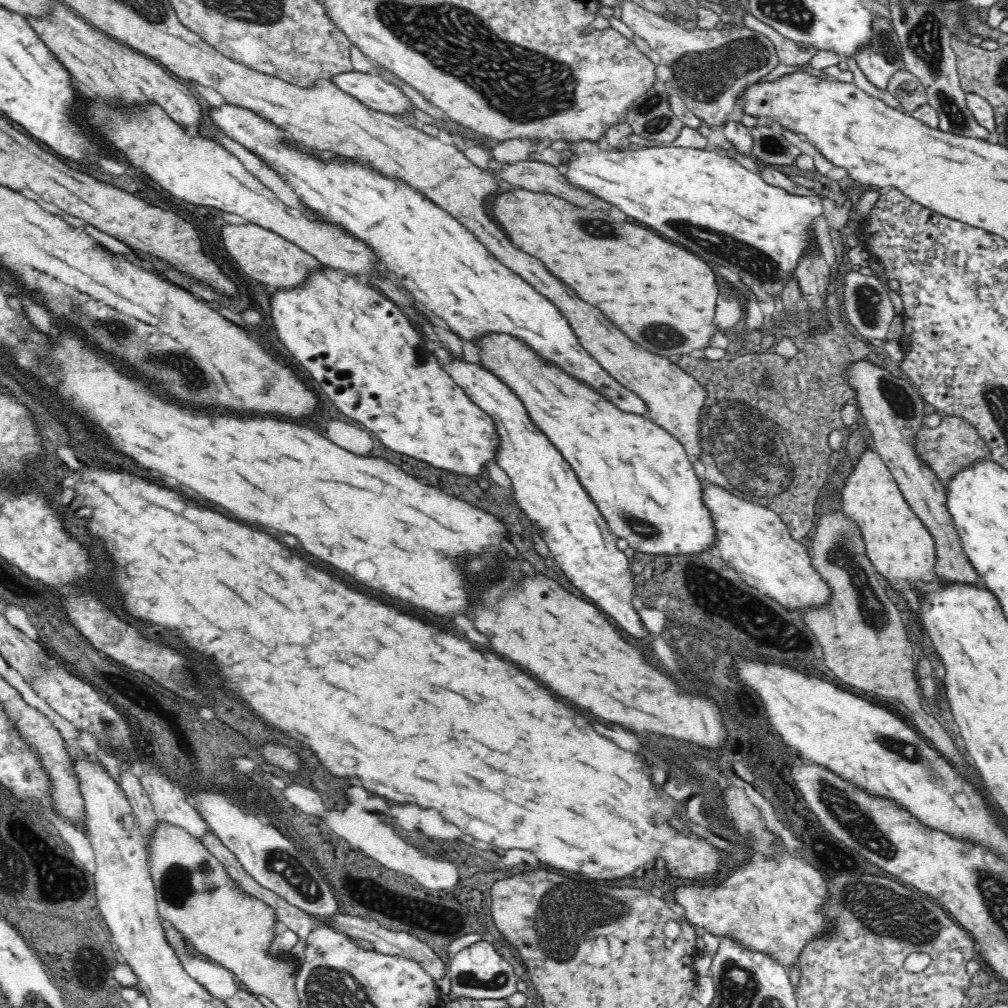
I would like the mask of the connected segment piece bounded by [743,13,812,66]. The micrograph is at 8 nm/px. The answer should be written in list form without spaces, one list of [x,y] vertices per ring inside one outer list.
[[[751,13],[744,14],[743,22],[746,27],[757,30],[772,40],[778,53],[779,63],[784,64],[784,66],[800,66],[800,64],[806,64],[810,60],[811,51],[802,52],[800,45],[782,37],[771,26],[760,22]]]

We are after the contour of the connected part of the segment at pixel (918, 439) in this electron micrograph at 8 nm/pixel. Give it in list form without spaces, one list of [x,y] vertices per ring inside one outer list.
[[[944,414],[941,418],[940,424],[934,428],[928,426],[926,422],[922,423],[913,434],[911,442],[919,460],[925,462],[927,468],[935,474],[935,478],[943,486],[943,492],[948,493],[948,486],[950,486],[952,478],[958,472],[972,468],[976,462],[992,460],[993,448],[980,435],[976,423],[969,422],[961,416],[949,416],[948,414]]]

